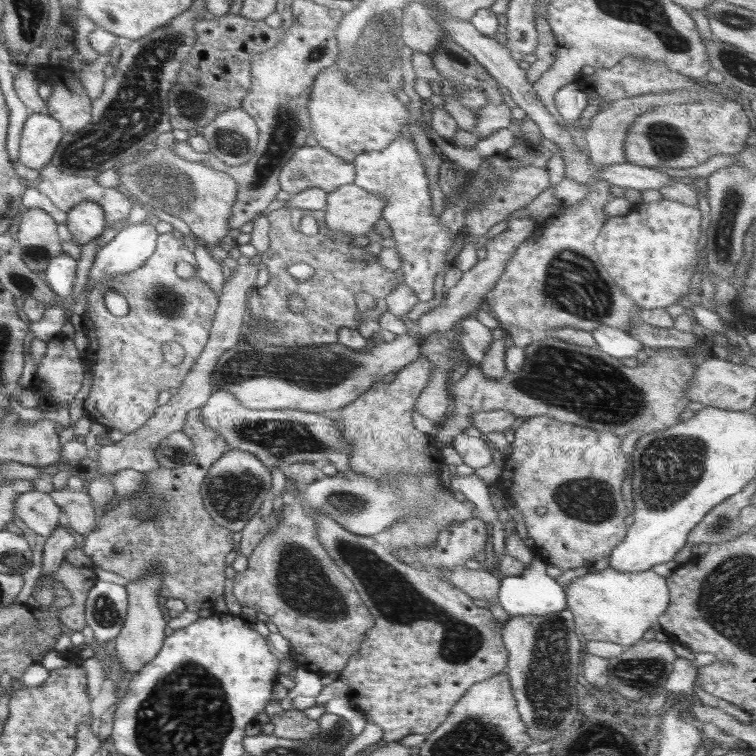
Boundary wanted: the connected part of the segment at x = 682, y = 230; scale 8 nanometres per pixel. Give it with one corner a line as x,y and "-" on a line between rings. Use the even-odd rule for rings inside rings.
665,199
640,203
627,216
610,217
595,238
595,248
610,278
618,282
618,288
622,288
638,307
665,308
687,294
690,278
702,260
702,250
698,246
700,224
698,207

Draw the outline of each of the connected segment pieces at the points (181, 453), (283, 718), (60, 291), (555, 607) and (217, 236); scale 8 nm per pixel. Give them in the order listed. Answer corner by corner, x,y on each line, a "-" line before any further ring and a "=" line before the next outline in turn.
181,430
163,438
156,448
155,459
161,468
174,469
188,464
193,457
193,444
=
295,708
270,717
270,722
274,724
274,736
290,740
313,738
319,730
318,721
306,717
304,711
=
63,252
51,258
45,267
47,282
56,295
65,297
71,293
76,278
76,261
=
534,555
528,568
519,576
508,577
500,580
498,588
498,610
502,614
516,617
517,615
545,616
561,612
567,607
567,596
557,580
552,579
546,572
546,564
542,558
=
172,131
160,134
155,142
156,148
152,152
142,154
134,162
117,168
119,187
145,208
155,207
177,216
205,244
218,245
222,240
229,240
234,235
230,229
230,216
239,191
234,179
200,161
188,161
174,154
172,145
177,141

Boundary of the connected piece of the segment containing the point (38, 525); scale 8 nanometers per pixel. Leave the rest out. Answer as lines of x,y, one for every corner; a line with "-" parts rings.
30,490
16,500
16,514
36,534
48,537
59,526
60,507
50,493

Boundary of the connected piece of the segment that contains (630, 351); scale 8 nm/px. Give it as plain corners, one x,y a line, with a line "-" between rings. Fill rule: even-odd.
600,325
596,330
590,332
598,348
620,360
625,358
634,358
644,346
638,339
634,338
628,332
608,325

